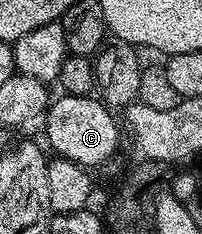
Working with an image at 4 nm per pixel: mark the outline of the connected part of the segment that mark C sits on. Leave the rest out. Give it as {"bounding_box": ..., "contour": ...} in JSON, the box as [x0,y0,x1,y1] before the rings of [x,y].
{"bounding_box":[43,93,122,169],"contour":[[[64,93],[58,94],[57,96],[50,102],[44,116],[43,116],[43,122],[45,122],[45,139],[47,142],[49,142],[48,150],[52,152],[54,156],[63,158],[63,159],[70,159],[71,161],[75,161],[79,166],[84,167],[86,169],[94,169],[93,167],[97,167],[100,165],[100,163],[105,163],[108,161],[109,158],[112,157],[113,154],[117,151],[117,146],[121,143],[121,131],[122,128],[119,126],[117,128],[117,123],[115,120],[113,120],[114,112],[110,110],[110,108],[106,107],[104,102],[100,98],[94,97],[93,95],[67,95]]]}

